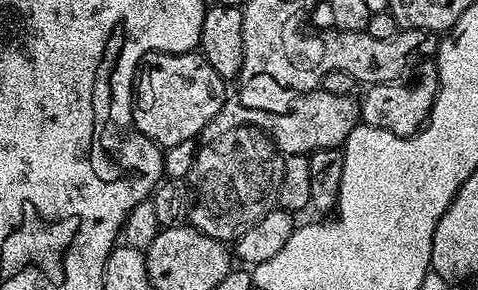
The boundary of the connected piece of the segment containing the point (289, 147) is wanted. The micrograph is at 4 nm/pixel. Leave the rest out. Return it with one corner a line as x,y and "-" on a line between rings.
251,76
244,82
246,84
242,86
241,93
234,100
233,97
226,99
219,114
215,114
215,118
211,118
211,122
202,130
200,135
202,141
217,142
213,140
227,135
232,128
237,128
240,124
250,124
253,128
262,128
273,139
272,147
278,153
285,156
308,156
309,153
320,148
341,148
351,134
351,130
359,123
359,104
352,95
327,94
320,90
293,92
289,88
284,88
282,84
274,83
270,83
268,85
269,92
265,92
267,80
264,76

